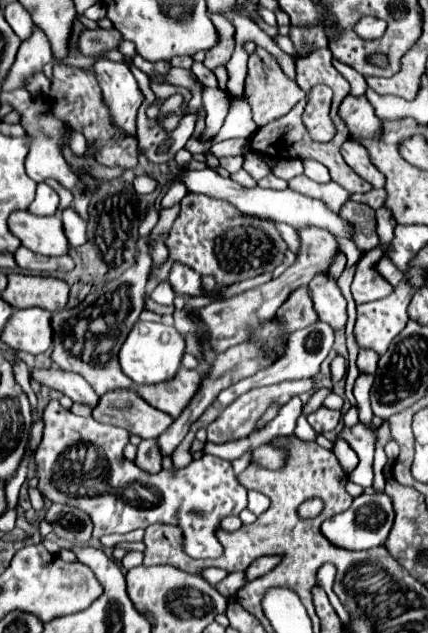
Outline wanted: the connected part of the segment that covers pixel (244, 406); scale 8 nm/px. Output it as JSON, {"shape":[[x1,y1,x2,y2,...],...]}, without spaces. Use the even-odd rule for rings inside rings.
{"shape":[[313,379,283,381,283,383,277,383,277,385,269,385,269,387,261,387,261,389,251,389,247,393,243,393,239,399,235,399,231,405,227,405,213,423,209,423,209,427,207,427,207,441,225,443,225,441,235,441,235,439,247,437,255,429,255,423,261,419,261,415,271,405,271,401,279,401,279,405,285,405,291,397,301,395,303,391,311,391,313,385,315,385]]}

